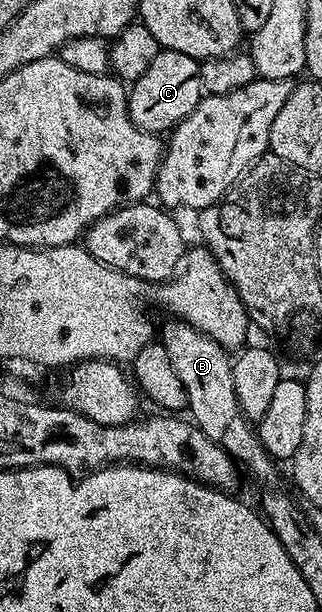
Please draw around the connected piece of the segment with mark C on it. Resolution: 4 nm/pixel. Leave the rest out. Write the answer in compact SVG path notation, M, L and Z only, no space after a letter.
M165 49L158 53L149 63L149 69L136 81L130 82L127 95L127 110L131 116L131 122L142 129L144 133L154 133L156 135L166 134L175 128L175 124L181 119L188 117L197 107L197 103L203 100L203 84L199 78L200 62L189 55L181 55L181 51Z

